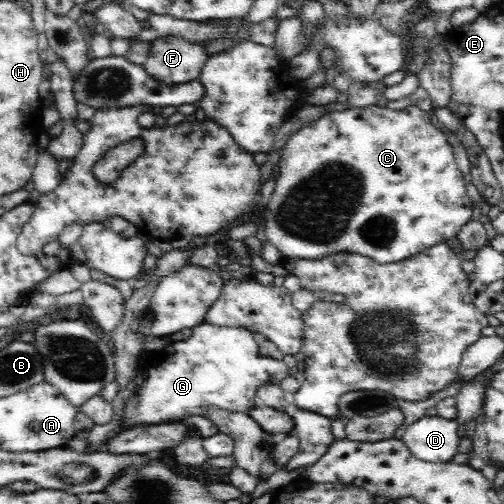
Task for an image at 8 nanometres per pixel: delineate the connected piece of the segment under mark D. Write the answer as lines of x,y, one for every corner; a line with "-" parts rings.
437,415
424,416
406,427
401,441
410,453
424,462
448,462
456,454
456,447
460,441
456,430
456,420
447,420

